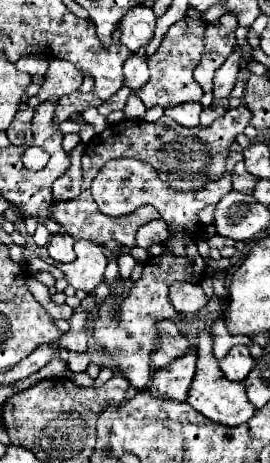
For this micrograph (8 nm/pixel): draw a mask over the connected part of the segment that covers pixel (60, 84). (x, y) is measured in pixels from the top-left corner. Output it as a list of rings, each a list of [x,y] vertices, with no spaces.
[[[50,58],[50,68],[44,76],[44,84],[40,86],[36,96],[28,98],[28,106],[36,108],[48,98],[60,98],[60,96],[72,94],[82,86],[82,80],[84,78],[74,68],[74,64],[68,64],[66,60],[60,60],[60,58]]]

